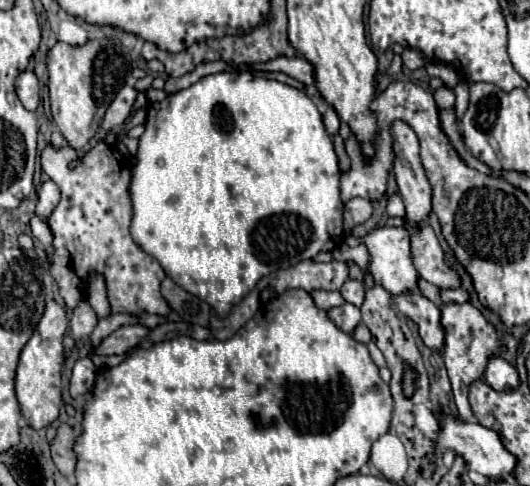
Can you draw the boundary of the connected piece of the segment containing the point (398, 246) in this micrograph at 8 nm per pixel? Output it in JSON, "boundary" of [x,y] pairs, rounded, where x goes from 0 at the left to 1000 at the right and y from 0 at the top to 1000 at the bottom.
{"boundary":[[[717,465],[713,473],[687,486],[687,502],[698,519],[698,560],[713,588],[736,605],[755,605],[789,588],[789,560],[774,527],[774,481],[766,469],[732,469]]]}

